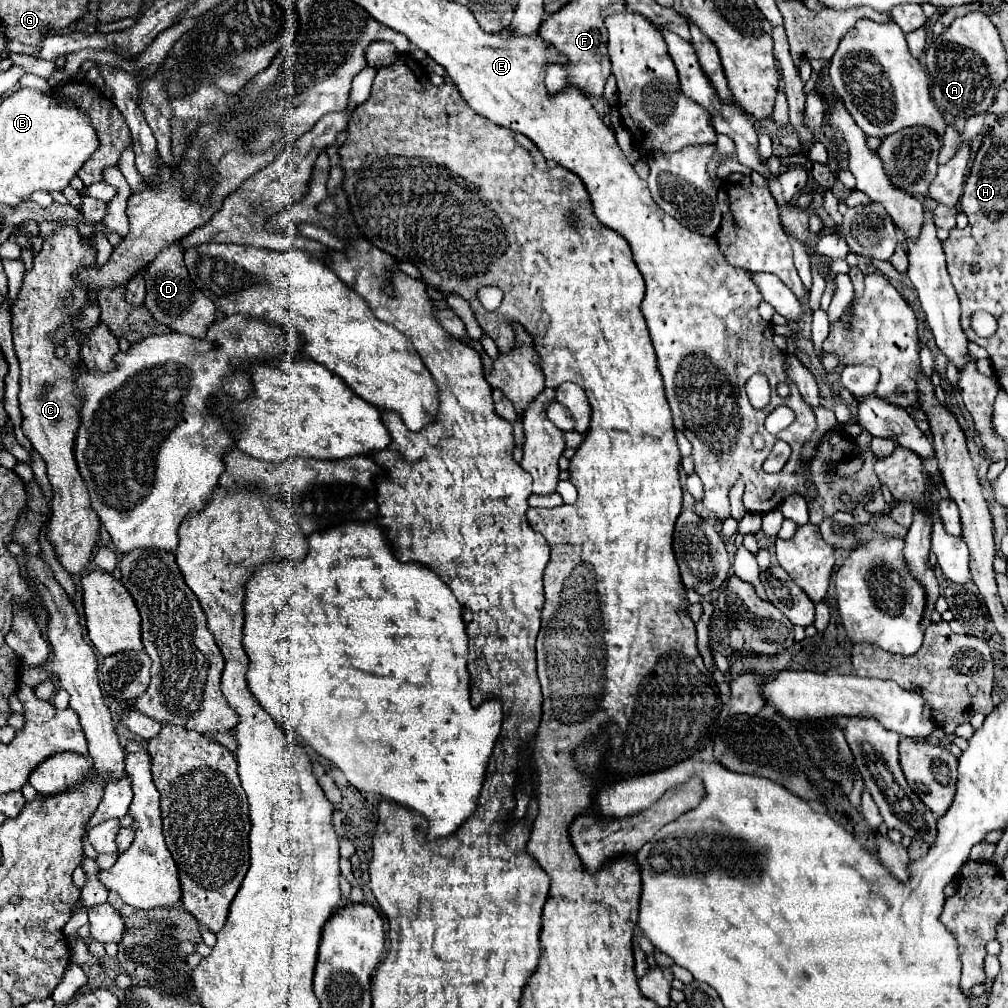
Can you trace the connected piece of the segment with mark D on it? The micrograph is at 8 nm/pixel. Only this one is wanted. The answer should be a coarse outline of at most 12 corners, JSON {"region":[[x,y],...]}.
{"region":[[181,241],[149,263],[145,307],[205,337],[215,305],[193,285]]}

